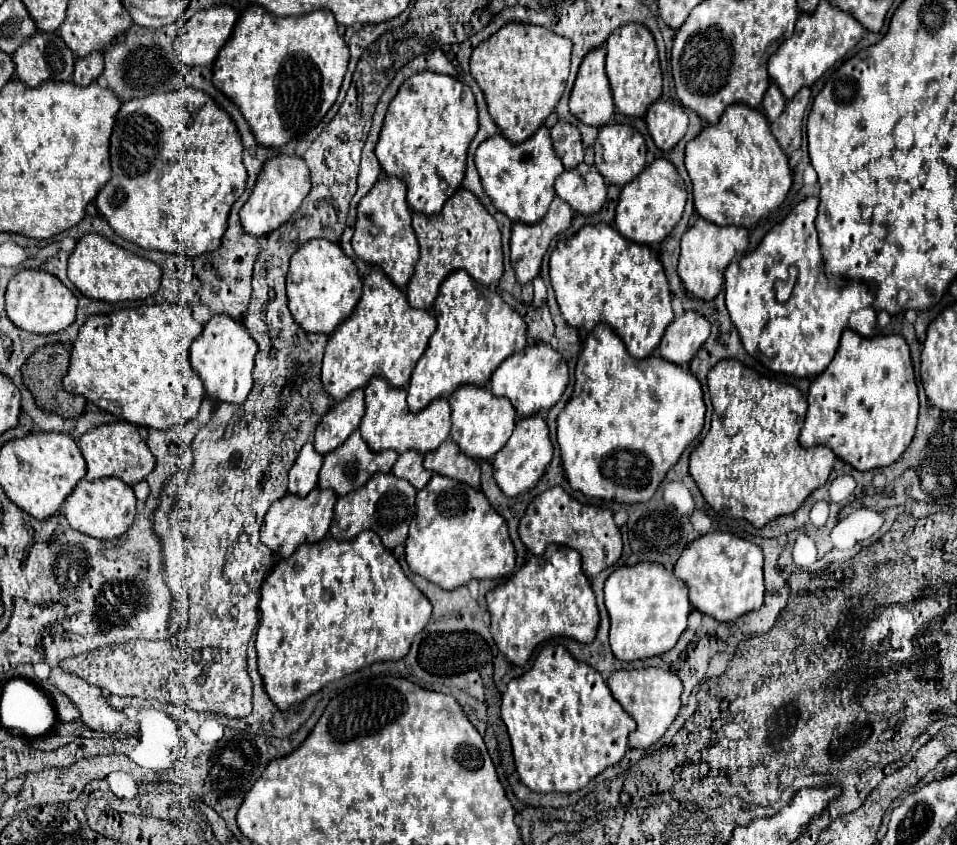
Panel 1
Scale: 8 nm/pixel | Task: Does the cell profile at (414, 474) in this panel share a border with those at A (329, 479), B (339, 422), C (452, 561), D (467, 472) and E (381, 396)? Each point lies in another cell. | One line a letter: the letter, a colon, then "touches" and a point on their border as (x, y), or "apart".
A: touches (394, 463)
B: apart
C: touches (427, 483)
D: touches (425, 467)
E: touches (413, 450)

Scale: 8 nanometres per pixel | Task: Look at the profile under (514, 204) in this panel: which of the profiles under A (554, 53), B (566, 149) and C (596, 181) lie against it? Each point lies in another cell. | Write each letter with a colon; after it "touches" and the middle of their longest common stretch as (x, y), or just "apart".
A: touches (523, 141)
B: touches (554, 152)
C: touches (556, 180)

